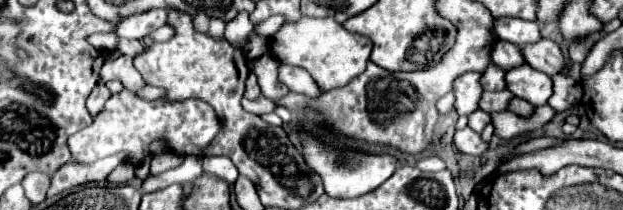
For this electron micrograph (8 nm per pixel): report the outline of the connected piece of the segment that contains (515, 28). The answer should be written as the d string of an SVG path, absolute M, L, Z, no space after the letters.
M497 18L495 34L499 40L507 40L517 46L525 46L525 44L541 40L537 22L529 22L529 20L521 20L521 18Z

